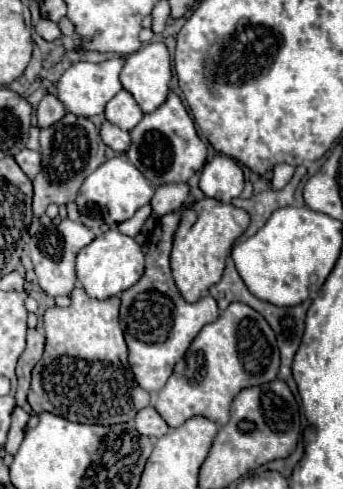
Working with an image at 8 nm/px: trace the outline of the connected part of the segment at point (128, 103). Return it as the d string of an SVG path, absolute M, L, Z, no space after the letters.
M119 91L105 107L105 117L115 123L123 131L131 131L143 117L143 111L135 103L133 95L127 91Z

